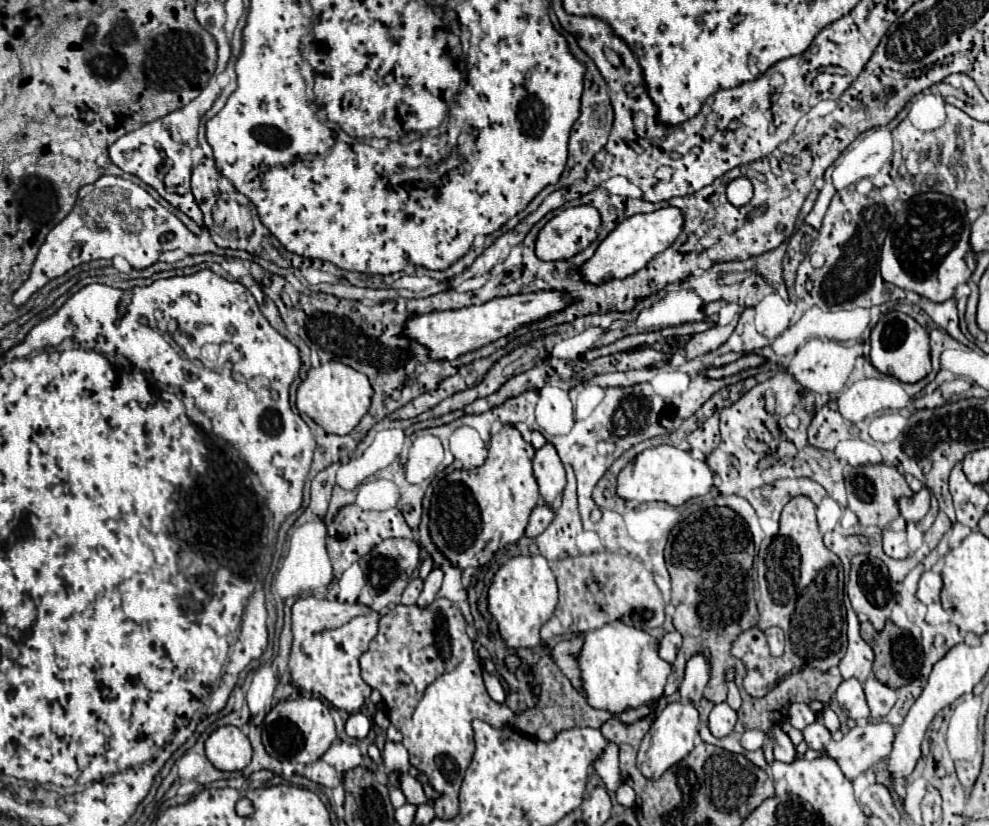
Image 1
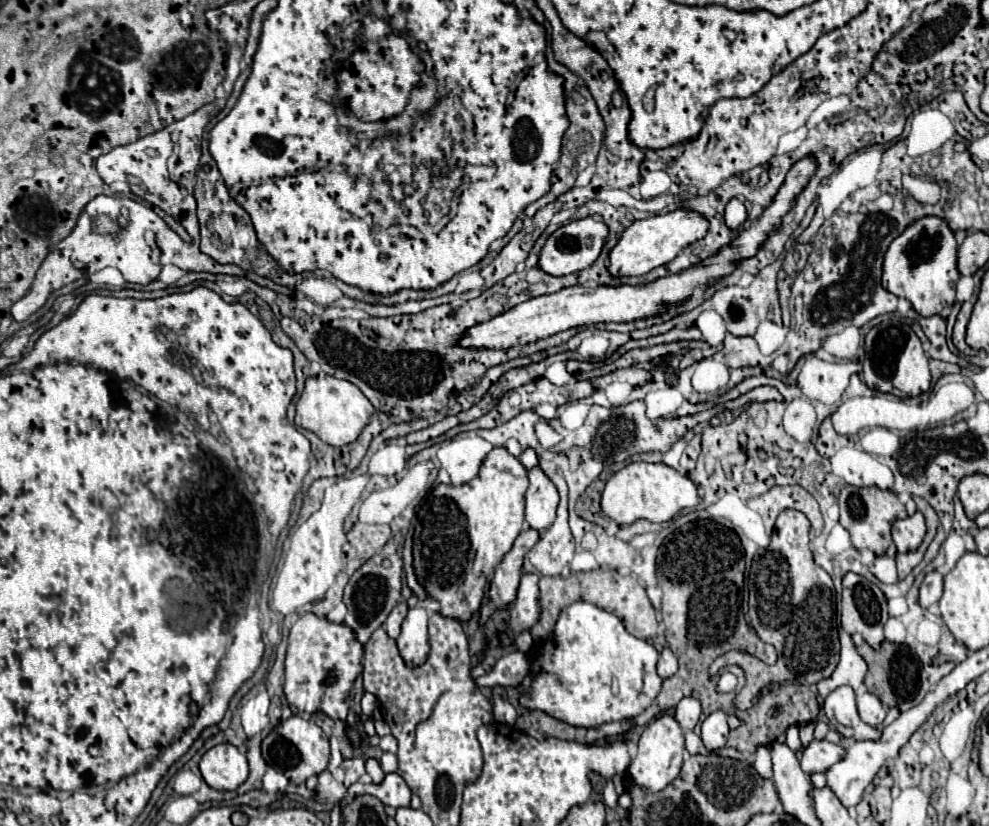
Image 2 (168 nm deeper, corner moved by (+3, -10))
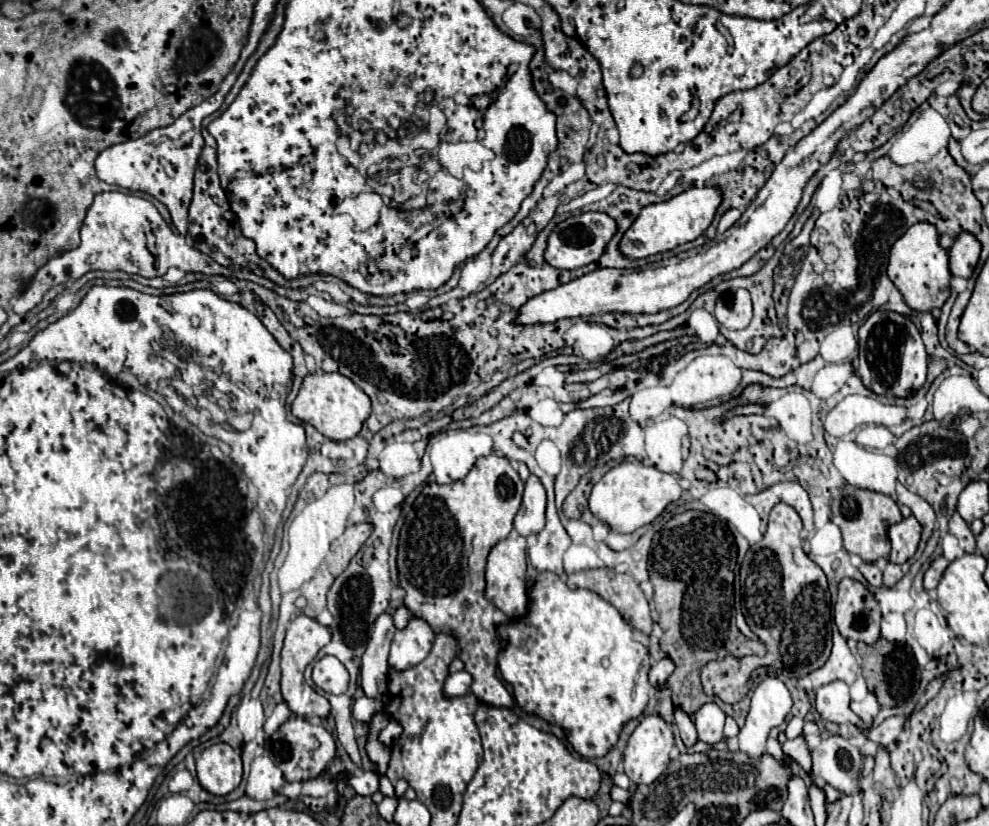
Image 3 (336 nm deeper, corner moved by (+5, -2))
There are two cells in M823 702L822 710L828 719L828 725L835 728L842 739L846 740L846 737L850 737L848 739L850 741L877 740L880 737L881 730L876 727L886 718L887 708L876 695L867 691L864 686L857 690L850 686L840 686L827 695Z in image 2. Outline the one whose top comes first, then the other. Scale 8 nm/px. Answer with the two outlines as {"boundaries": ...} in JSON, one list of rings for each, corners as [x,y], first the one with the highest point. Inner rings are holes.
{"boundaries":[[[[840,686],[823,701],[823,712],[828,725],[840,733],[842,739],[877,740],[881,730],[864,723],[860,719],[856,703],[856,690],[850,686]]],[[[864,686],[857,688],[855,695],[860,719],[872,727],[880,725],[887,715],[887,708],[880,699]]]]}

